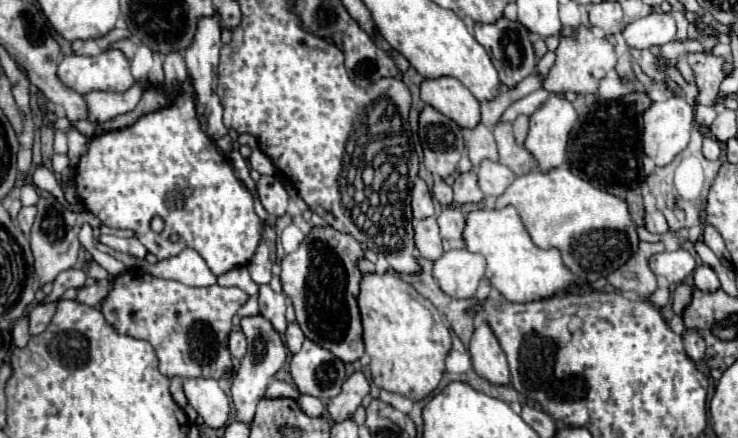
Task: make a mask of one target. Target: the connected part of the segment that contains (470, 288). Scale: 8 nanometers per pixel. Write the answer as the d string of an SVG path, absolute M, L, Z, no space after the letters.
M466 248L448 250L434 262L438 286L452 298L474 298L478 282L484 278L486 260Z

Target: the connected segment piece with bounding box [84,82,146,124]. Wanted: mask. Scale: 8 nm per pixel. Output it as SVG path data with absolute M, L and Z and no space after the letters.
M134 82L126 92L90 92L84 98L88 100L92 124L102 124L114 116L134 110L146 90L144 82Z

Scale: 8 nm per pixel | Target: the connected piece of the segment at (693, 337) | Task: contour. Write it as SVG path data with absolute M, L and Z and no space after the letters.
M686 330L682 336L684 336L682 340L684 340L686 356L688 356L694 364L700 364L702 358L704 358L704 350L706 350L702 336L700 336L698 332L692 332L692 330Z

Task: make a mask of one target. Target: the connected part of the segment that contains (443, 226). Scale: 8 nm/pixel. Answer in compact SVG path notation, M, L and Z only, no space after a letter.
M442 208L438 214L438 224L440 224L440 234L446 240L462 240L462 232L466 226L466 218L460 212L460 208Z

